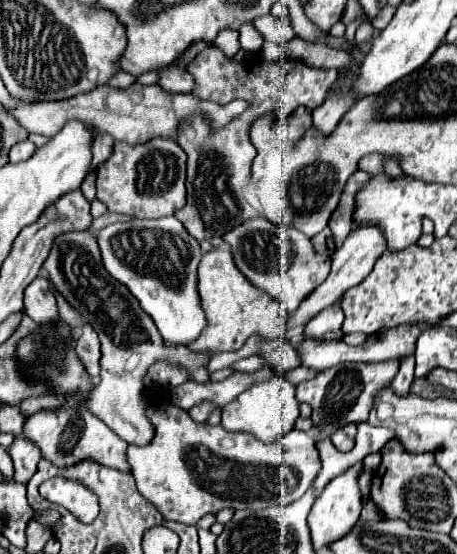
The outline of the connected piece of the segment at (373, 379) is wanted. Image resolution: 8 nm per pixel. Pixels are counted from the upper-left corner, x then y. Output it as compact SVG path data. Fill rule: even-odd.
M385 360L385 362L371 362L371 364L337 364L329 370L319 372L313 380L301 382L297 386L297 400L307 402L315 412L311 414L313 426L319 430L319 434L313 436L315 444L323 438L331 438L335 428L343 428L347 424L359 424L367 422L373 396L391 384L391 378L399 370L399 360Z

